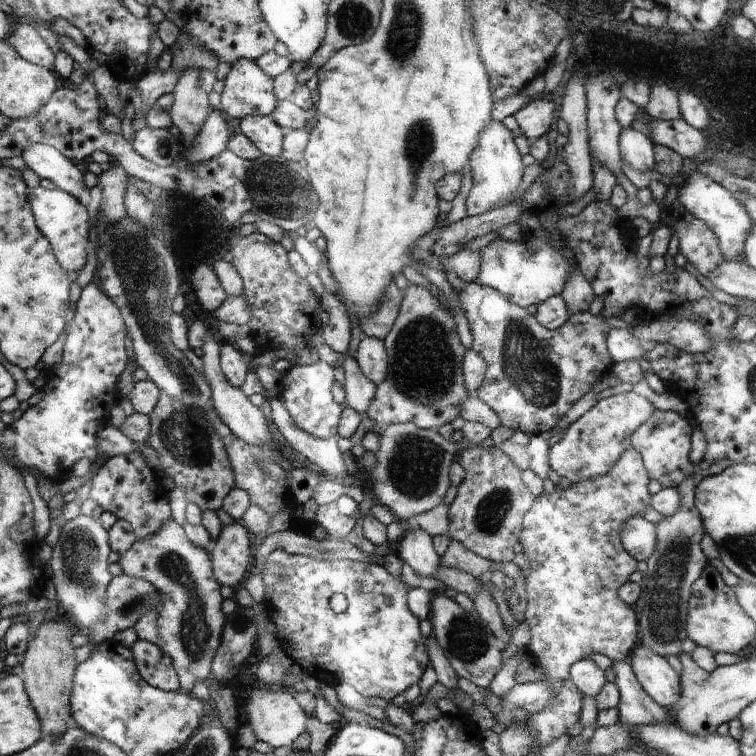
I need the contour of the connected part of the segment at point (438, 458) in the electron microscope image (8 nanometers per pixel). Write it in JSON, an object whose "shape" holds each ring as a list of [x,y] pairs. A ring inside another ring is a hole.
{"shape":[[[393,423],[377,429],[379,448],[376,453],[376,468],[370,470],[369,481],[372,480],[372,491],[375,501],[398,514],[402,521],[413,521],[421,513],[429,512],[445,500],[445,495],[451,488],[449,469],[458,460],[458,453],[466,446],[465,443],[446,441],[437,430],[420,429],[413,423]]]}

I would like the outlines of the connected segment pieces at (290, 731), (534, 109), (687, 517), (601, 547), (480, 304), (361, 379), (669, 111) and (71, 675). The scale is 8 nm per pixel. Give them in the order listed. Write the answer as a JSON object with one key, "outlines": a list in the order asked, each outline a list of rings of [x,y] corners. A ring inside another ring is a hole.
{"outlines":[[[[266,686],[256,688],[248,696],[244,712],[246,712],[248,720],[242,720],[242,722],[250,724],[249,728],[253,731],[258,741],[265,742],[274,749],[292,745],[292,742],[304,732],[306,714],[298,706],[298,702],[294,700],[294,695],[290,694],[290,689],[289,691],[282,689],[281,692],[272,692]]],[[[538,98],[513,115],[529,144],[533,144],[550,130],[550,124],[554,120],[554,108],[557,107],[550,100]]],[[[694,473],[691,478],[677,488],[681,497],[680,507],[673,516],[665,517],[657,526],[658,543],[653,554],[648,558],[646,571],[642,574],[642,588],[644,610],[640,624],[641,645],[652,650],[656,655],[666,659],[670,656],[678,657],[682,652],[682,642],[687,638],[686,622],[689,614],[688,602],[691,596],[692,584],[700,577],[702,570],[707,566],[708,559],[701,550],[700,541],[705,534],[699,513],[695,508]]],[[[630,448],[615,461],[611,467],[611,471],[606,472],[603,476],[572,483],[571,486],[568,486],[567,490],[555,490],[552,494],[543,492],[543,494],[540,494],[535,498],[535,503],[532,504],[531,509],[523,517],[523,529],[519,533],[518,542],[522,545],[522,553],[525,555],[529,567],[528,573],[525,574],[526,586],[524,586],[524,590],[526,591],[526,598],[528,600],[526,600],[526,612],[524,612],[523,622],[528,625],[528,630],[530,631],[530,642],[528,642],[528,645],[525,647],[523,654],[527,655],[536,666],[542,668],[544,679],[540,682],[549,683],[554,687],[553,699],[542,712],[536,712],[536,714],[525,713],[526,722],[522,722],[522,726],[526,728],[527,734],[534,740],[534,744],[537,744],[538,742],[550,744],[552,740],[561,738],[562,734],[566,734],[566,730],[569,730],[575,723],[579,723],[583,706],[583,695],[573,686],[571,678],[569,677],[569,672],[573,663],[587,659],[587,657],[590,657],[595,653],[610,658],[614,663],[626,661],[626,658],[628,658],[630,652],[632,652],[632,648],[634,648],[638,624],[636,624],[636,616],[634,616],[634,612],[632,612],[630,605],[621,599],[620,590],[625,583],[630,582],[638,562],[636,562],[636,558],[632,557],[631,554],[627,552],[626,548],[624,548],[621,532],[624,532],[624,524],[626,524],[628,520],[632,520],[633,517],[643,517],[644,512],[651,509],[652,495],[648,490],[650,482],[650,474],[647,473],[647,468],[643,464],[643,458],[640,452],[634,448]]],[[[475,283],[468,284],[466,290],[458,291],[461,308],[470,323],[474,337],[473,352],[479,354],[487,365],[485,376],[477,396],[498,416],[501,426],[527,434],[542,434],[552,430],[584,394],[594,388],[594,384],[612,368],[615,360],[610,356],[607,340],[609,328],[602,313],[598,316],[588,310],[576,312],[557,330],[543,328],[534,315],[516,305],[510,298],[492,288]]],[[[347,353],[343,368],[339,376],[343,378],[346,386],[346,404],[356,410],[360,415],[365,415],[375,398],[377,386],[374,385],[362,372],[355,358]]],[[[665,85],[651,87],[651,96],[646,112],[657,120],[674,121],[682,117],[679,93]]],[[[45,620],[36,632],[23,661],[25,684],[32,705],[38,712],[45,737],[63,736],[73,723],[73,701],[77,668],[72,643],[74,630],[66,624]]]]}

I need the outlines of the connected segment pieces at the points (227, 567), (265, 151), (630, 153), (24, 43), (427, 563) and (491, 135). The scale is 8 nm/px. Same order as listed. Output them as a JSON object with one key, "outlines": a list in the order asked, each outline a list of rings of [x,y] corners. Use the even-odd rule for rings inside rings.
{"outlines":[[[[240,523],[224,526],[210,550],[210,558],[220,584],[232,589],[242,585],[250,566],[250,540]]],[[[249,115],[241,120],[238,128],[262,155],[273,158],[283,155],[285,130],[272,116]]],[[[632,127],[624,129],[619,137],[622,161],[633,169],[640,170],[640,172],[654,170],[655,155],[653,146],[654,143],[648,136],[632,129]]],[[[18,22],[17,29],[8,40],[20,52],[20,55],[34,65],[54,70],[57,55],[50,50],[48,42],[42,38],[38,25]]],[[[418,526],[407,533],[394,550],[404,565],[420,577],[432,576],[441,564],[441,558],[435,552],[432,537]]],[[[493,118],[491,124],[483,133],[479,148],[473,153],[471,160],[474,185],[470,190],[470,196],[468,196],[466,202],[468,215],[482,215],[484,214],[484,210],[488,213],[488,210],[492,210],[492,208],[497,209],[520,186],[524,166],[522,166],[520,152],[516,150],[516,146],[510,130],[508,130],[502,121]]]]}

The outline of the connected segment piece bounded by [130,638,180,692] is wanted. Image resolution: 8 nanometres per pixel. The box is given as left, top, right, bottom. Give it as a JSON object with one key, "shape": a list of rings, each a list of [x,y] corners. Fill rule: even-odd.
{"shape":[[[138,638],[130,650],[139,673],[147,684],[164,691],[180,690],[178,670],[174,668],[171,658],[158,645]]]}

